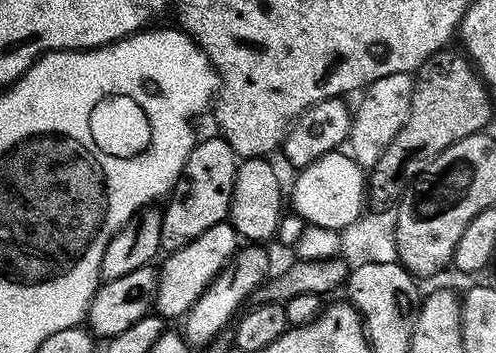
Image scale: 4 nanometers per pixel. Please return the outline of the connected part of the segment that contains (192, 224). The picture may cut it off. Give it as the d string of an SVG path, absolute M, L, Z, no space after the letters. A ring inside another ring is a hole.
M200 138L196 142L195 148L189 153L187 164L183 166L183 192L175 203L176 209L179 210L179 235L183 241L194 239L202 231L209 230L214 223L228 218L239 164L240 160L226 139Z

